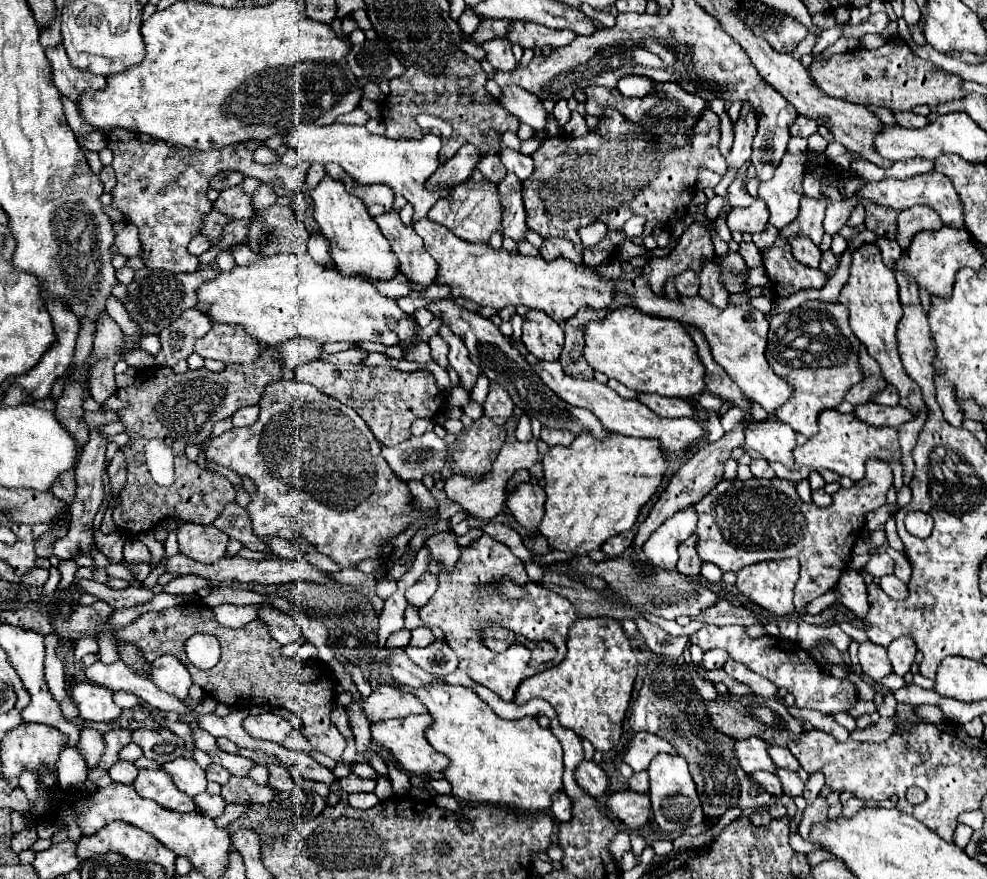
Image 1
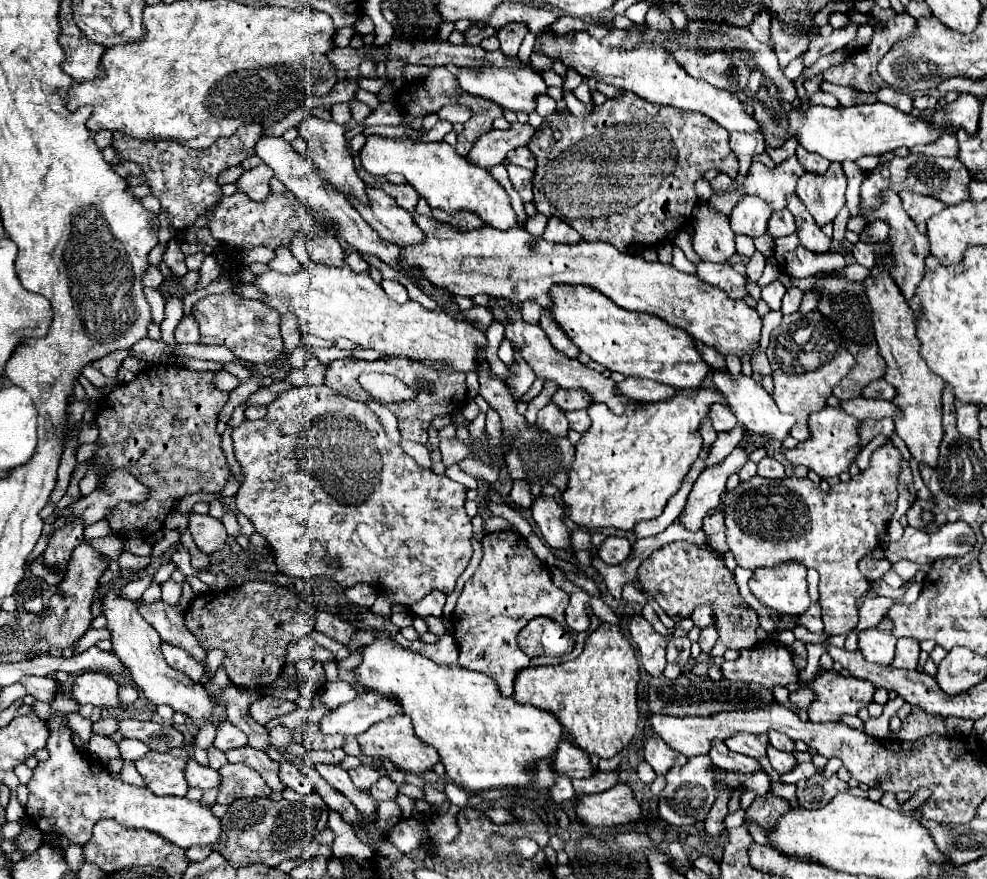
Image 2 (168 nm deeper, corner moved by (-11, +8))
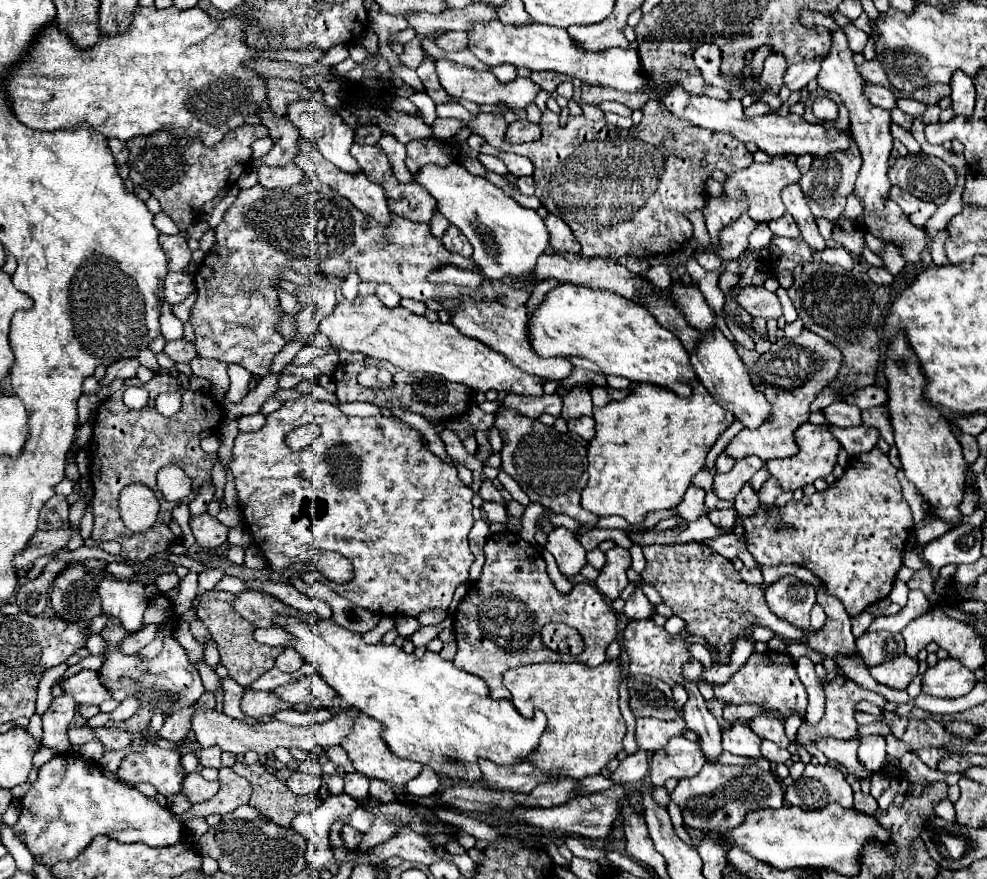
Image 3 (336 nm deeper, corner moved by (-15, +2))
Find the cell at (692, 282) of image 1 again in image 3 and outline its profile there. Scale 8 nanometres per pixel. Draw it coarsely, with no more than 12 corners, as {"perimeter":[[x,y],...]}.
{"perimeter":[[742,288],[736,302],[754,318],[780,318],[776,292]]}

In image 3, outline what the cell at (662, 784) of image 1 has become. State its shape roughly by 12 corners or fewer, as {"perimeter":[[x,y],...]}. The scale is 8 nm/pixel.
{"perimeter":[[706,762],[670,798],[684,826],[736,828],[782,808],[772,772]]}

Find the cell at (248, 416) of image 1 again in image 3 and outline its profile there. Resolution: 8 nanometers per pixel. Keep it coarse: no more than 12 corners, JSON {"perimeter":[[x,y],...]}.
{"perimeter":[[262,414],[238,418],[240,432],[256,432],[264,426]]}

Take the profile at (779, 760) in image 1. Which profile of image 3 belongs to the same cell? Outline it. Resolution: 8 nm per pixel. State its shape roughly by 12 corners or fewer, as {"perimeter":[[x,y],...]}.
{"perimeter":[[758,714],[750,730],[760,738],[788,748],[782,720],[772,714]]}

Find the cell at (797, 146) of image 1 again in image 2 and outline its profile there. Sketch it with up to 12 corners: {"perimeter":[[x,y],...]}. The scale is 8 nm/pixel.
{"perimeter":[[798,145],[802,166],[812,174],[824,174],[830,166],[826,158]]}

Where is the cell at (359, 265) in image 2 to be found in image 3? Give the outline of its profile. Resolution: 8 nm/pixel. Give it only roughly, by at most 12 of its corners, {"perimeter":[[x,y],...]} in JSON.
{"perimeter":[[348,276],[342,284],[342,296],[346,300],[358,298],[358,276]]}

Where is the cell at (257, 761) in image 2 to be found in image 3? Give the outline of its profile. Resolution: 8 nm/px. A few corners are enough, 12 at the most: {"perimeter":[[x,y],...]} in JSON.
{"perimeter":[[234,764],[248,804],[280,828],[322,804],[296,796],[260,764]]}

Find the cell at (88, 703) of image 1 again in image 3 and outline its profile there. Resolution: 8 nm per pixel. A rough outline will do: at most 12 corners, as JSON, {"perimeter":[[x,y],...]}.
{"perimeter":[[82,670],[60,680],[76,704],[102,704],[110,692],[98,672]]}

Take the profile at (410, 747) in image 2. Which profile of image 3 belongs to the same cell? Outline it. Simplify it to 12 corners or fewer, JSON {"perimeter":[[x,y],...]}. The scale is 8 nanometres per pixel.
{"perimeter":[[362,712],[340,742],[366,778],[406,786],[422,764],[392,756]]}

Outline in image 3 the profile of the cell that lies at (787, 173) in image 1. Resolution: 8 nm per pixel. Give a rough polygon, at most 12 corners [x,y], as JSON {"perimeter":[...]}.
{"perimeter":[[784,156],[730,174],[724,192],[744,188],[752,220],[786,212],[782,188],[798,182]]}

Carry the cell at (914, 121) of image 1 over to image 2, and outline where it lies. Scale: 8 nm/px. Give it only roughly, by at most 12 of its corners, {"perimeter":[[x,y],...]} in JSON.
{"perimeter":[[894,88],[876,92],[878,102],[910,112],[912,96]]}

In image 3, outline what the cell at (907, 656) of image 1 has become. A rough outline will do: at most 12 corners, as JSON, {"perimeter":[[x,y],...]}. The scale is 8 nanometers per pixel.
{"perimeter":[[902,654],[872,666],[884,686],[906,690],[918,674],[918,660]]}

